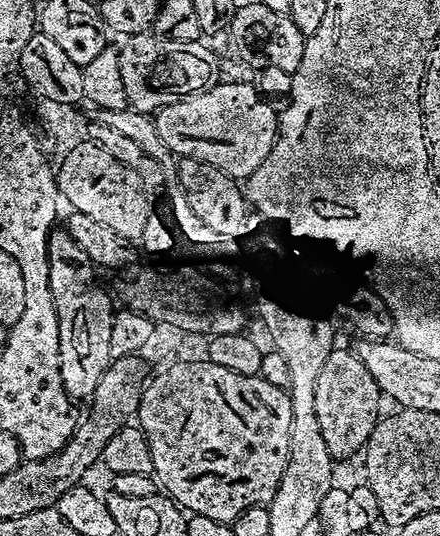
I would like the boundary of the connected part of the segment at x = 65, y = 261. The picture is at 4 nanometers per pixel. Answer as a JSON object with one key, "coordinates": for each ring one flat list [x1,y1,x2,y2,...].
{"coordinates":[[54,227,49,234,47,262,49,290,59,324,57,353,61,359,63,386,70,400,88,401,95,386,99,386,99,378,103,378,111,363,111,322,115,305,97,285,97,280,93,277,95,268,87,254,79,248,79,244,64,227]]}

